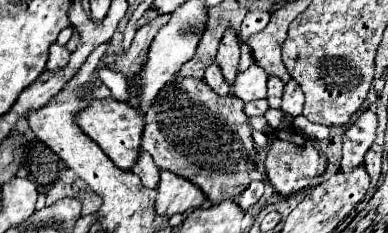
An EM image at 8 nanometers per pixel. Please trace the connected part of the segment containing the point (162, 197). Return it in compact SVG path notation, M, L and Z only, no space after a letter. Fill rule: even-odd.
M169 170L161 172L161 180L157 186L157 200L155 200L155 210L157 214L167 214L173 216L177 212L185 212L189 208L199 208L203 206L205 194L197 190L187 178L181 178Z

